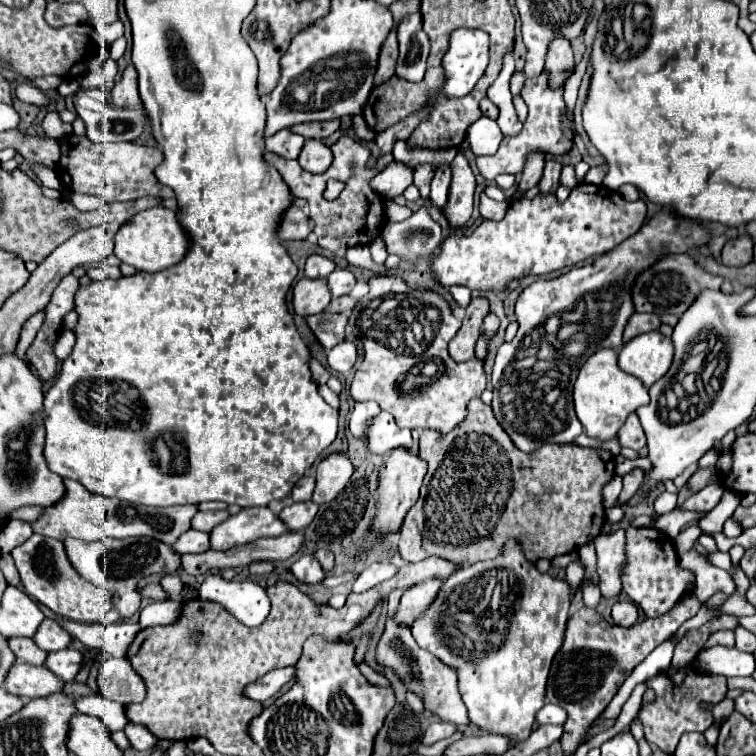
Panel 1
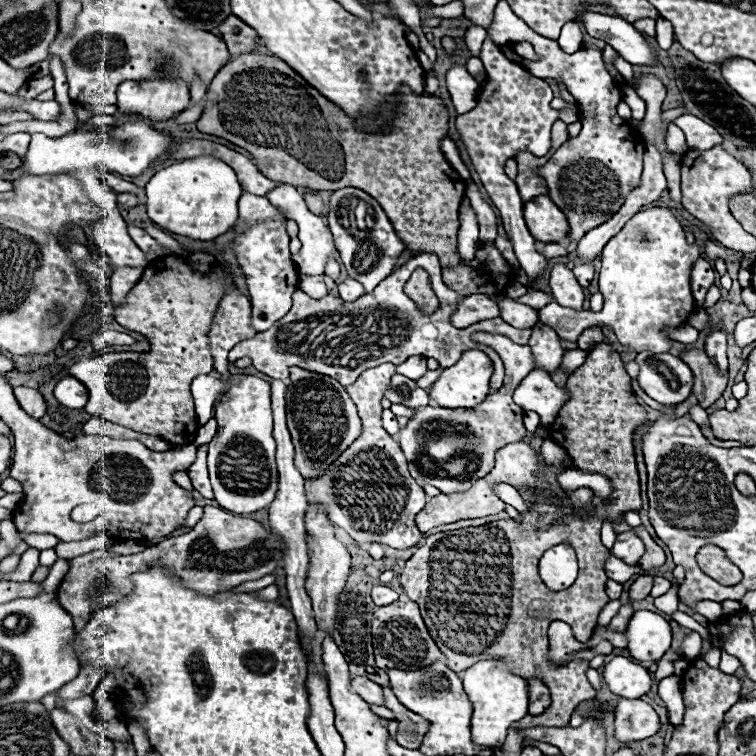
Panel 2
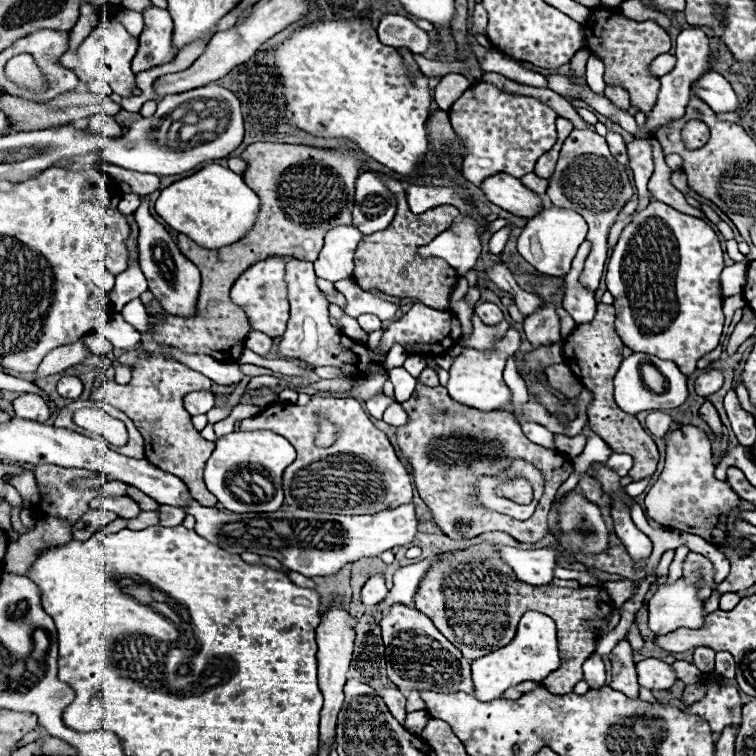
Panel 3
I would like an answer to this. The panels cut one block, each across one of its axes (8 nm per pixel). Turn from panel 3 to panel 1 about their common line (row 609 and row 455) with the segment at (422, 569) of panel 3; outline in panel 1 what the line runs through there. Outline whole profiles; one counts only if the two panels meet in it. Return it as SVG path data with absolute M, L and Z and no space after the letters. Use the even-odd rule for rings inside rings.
M380 412L368 428L368 450L386 456L394 448L412 448L412 436L408 430L398 428L388 412Z

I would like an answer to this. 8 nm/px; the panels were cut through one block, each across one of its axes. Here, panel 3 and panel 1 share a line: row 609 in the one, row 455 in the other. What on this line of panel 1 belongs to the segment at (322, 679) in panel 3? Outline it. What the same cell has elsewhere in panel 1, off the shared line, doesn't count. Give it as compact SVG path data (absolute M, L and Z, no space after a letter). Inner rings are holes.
M336 452L324 458L316 468L316 490L314 490L312 500L316 504L332 502L348 484L352 472L354 468L346 454Z

